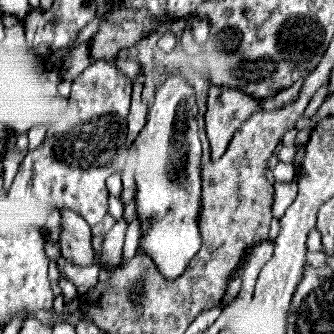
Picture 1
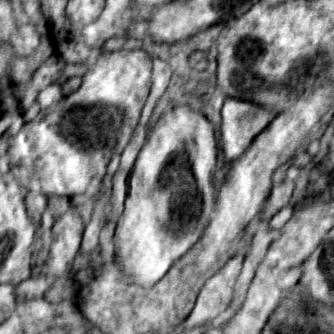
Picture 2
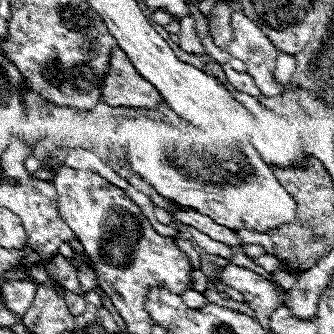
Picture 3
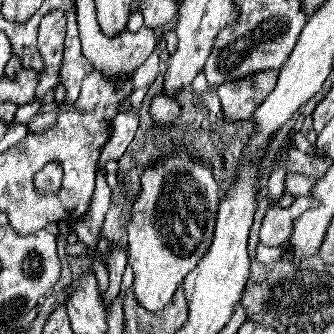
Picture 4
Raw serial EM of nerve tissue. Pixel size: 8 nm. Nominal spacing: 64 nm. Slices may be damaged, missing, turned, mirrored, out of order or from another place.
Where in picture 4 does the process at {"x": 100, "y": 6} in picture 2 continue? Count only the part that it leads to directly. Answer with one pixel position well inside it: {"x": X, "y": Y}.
{"x": 51, "y": 29}

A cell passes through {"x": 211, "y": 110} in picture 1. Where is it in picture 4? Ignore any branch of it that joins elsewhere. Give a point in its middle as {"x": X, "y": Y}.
{"x": 240, "y": 97}

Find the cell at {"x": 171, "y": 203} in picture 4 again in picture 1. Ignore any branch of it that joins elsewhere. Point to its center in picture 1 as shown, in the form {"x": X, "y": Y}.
{"x": 168, "y": 179}

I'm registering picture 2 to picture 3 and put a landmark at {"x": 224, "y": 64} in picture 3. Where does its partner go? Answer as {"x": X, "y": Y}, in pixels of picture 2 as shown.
{"x": 277, "y": 217}

